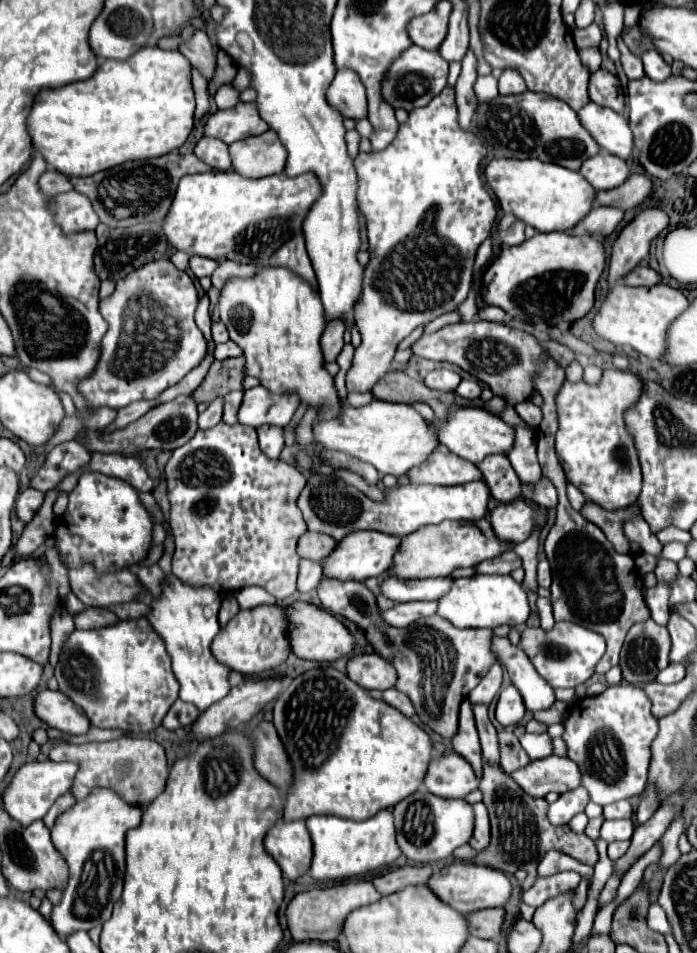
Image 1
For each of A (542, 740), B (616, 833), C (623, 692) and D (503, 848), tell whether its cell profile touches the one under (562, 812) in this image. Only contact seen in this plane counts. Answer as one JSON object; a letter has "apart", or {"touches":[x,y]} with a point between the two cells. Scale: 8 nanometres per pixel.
{"A":"apart","B":"apart","C":{"touches":[587,792]},"D":{"touches":[549,820]}}

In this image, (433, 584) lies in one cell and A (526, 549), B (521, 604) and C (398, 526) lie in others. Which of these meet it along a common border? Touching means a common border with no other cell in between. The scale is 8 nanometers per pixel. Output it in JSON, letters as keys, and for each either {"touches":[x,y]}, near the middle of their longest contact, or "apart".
{"A":"apart","B":{"touches":[445,590]},"C":"apart"}

